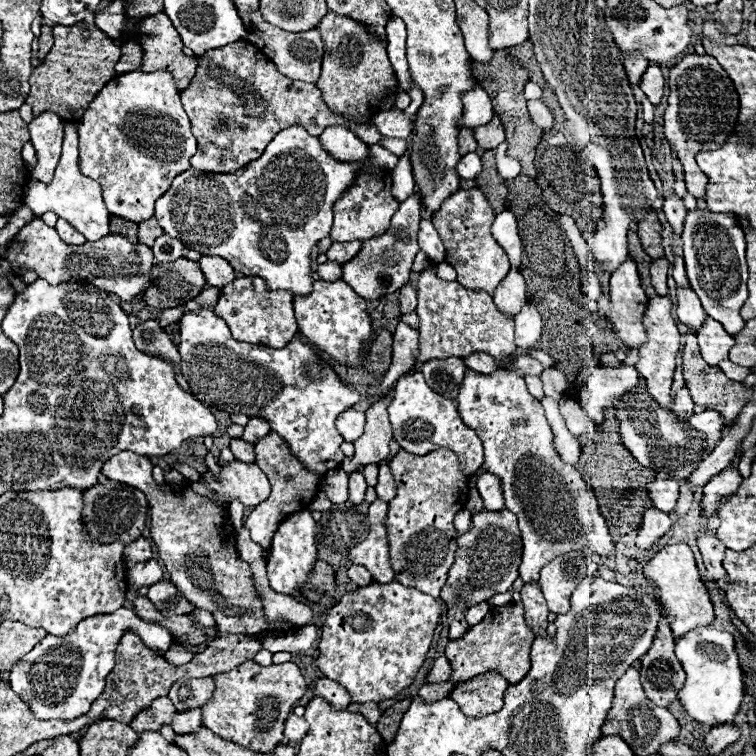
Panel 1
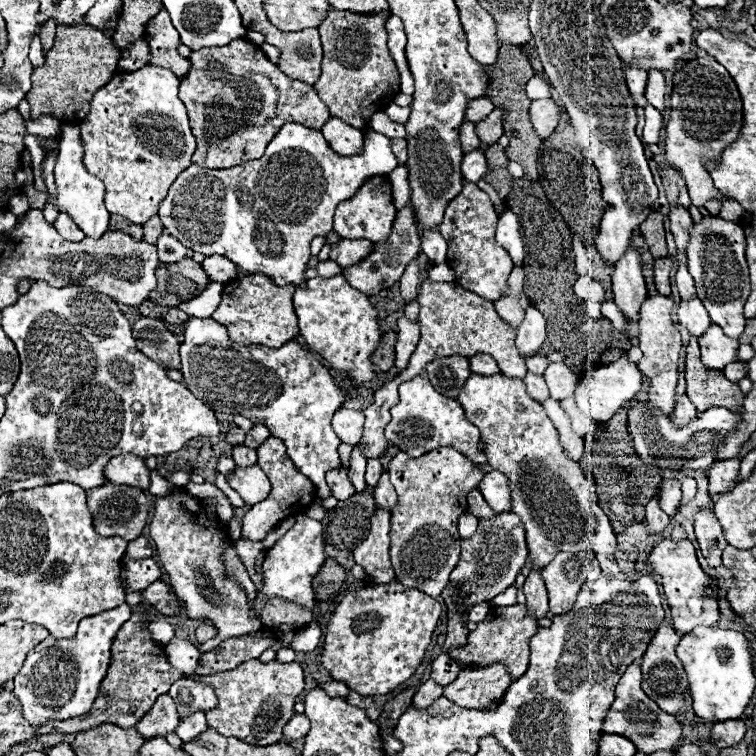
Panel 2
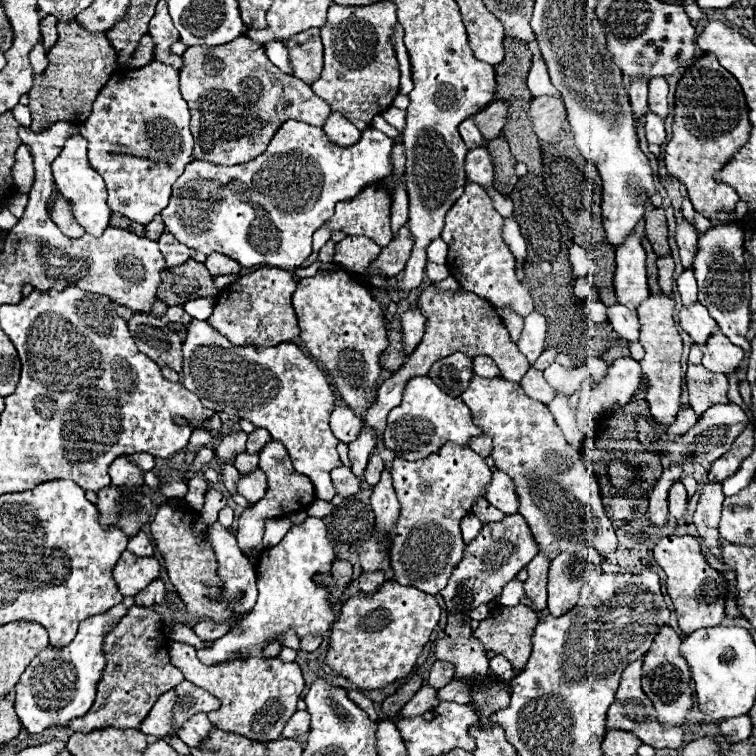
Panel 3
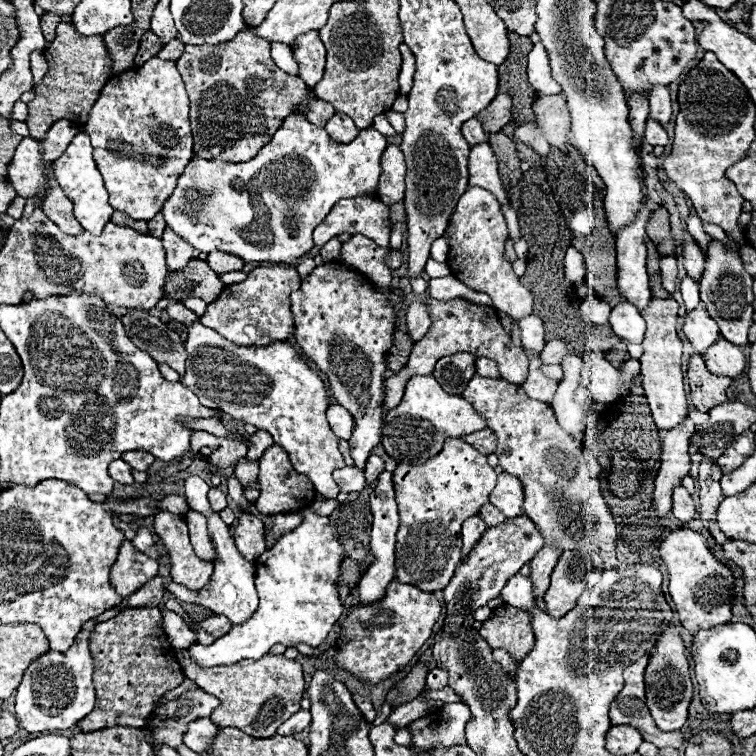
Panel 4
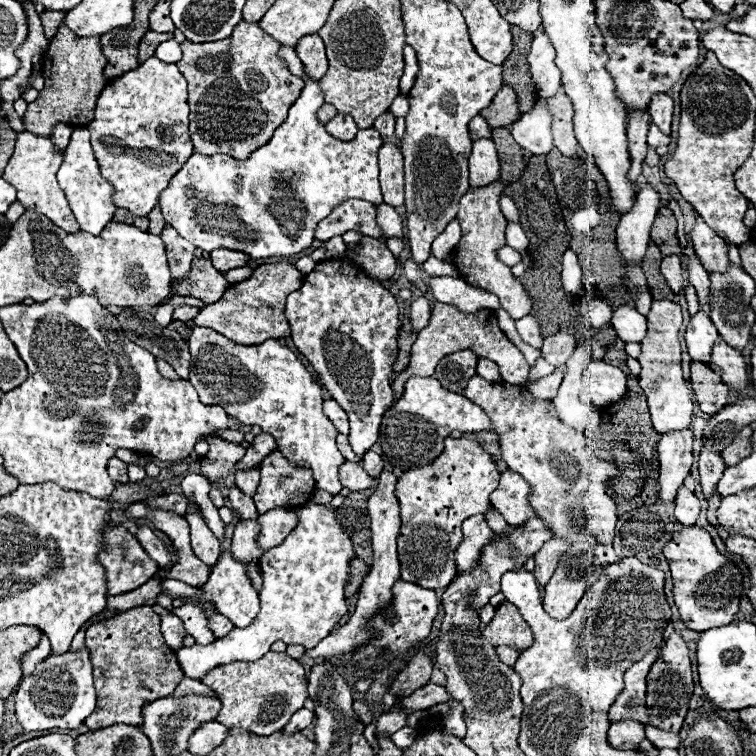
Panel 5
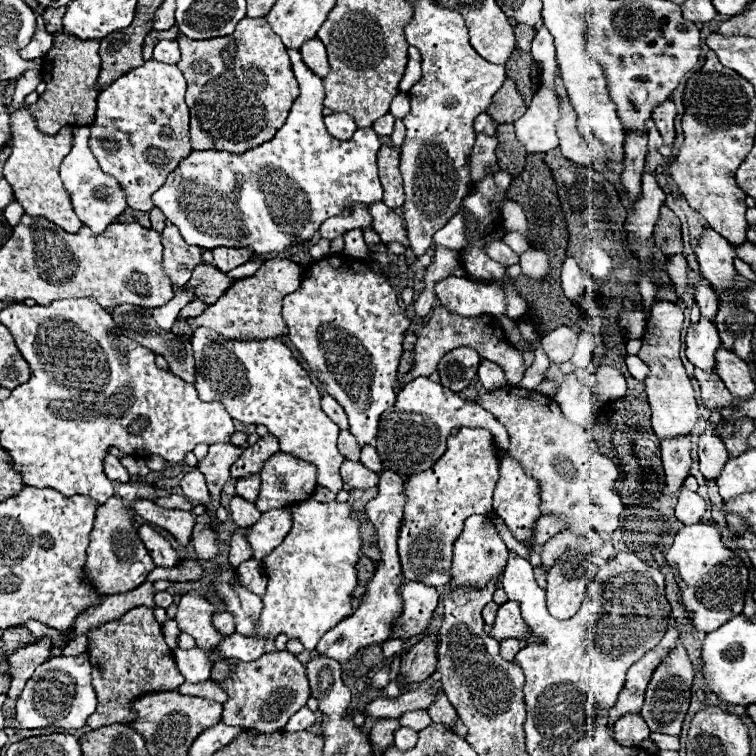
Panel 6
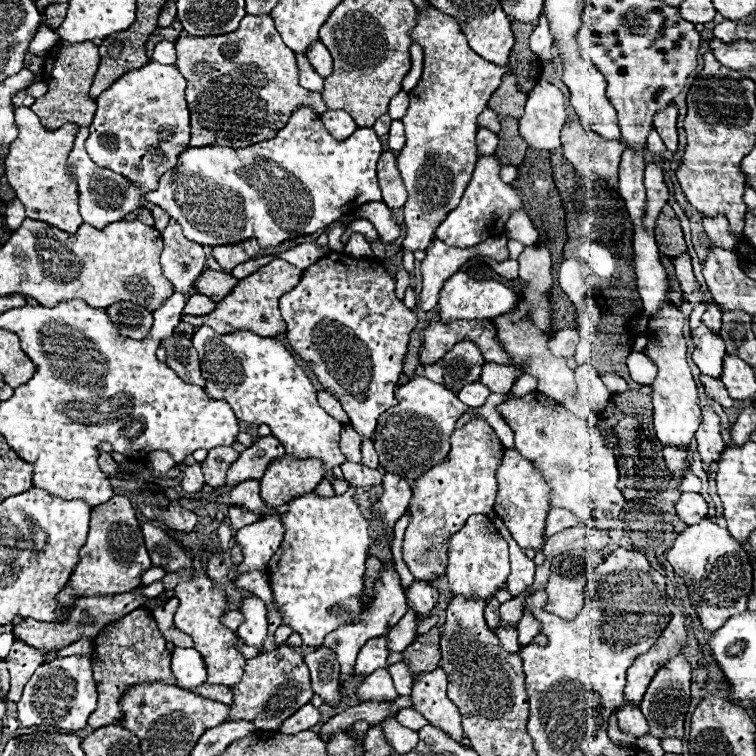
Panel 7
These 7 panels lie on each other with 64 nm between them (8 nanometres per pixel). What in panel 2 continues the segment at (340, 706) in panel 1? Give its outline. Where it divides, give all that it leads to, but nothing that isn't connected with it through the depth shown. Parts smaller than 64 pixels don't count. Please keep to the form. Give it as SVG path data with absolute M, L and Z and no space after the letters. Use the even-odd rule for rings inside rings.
M329 681L325 683L321 683L320 686L326 690L326 693L330 697L340 697L340 698L346 698L346 694L350 692L348 690L348 686L344 684L343 682L339 681Z

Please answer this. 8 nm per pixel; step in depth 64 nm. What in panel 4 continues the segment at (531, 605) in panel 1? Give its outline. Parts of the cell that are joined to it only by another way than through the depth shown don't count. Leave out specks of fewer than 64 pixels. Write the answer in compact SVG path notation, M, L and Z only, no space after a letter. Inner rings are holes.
M544 546L542 550L538 550L538 554L532 558L532 584L534 584L534 594L536 598L544 596L544 592L548 590L548 582L550 582L550 574L560 558L562 550L556 548L556 546Z

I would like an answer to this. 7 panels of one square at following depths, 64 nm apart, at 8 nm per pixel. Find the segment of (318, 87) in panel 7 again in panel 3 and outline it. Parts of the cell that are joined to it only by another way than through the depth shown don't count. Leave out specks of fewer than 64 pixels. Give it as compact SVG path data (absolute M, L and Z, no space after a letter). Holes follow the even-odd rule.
M268 42L266 44L266 52L268 52L268 56L270 56L270 60L280 68L280 66L284 66L282 70L286 72L286 74L292 74L292 66L290 66L290 60L288 60L288 48L280 42L280 44L274 44L274 42ZM288 120L274 134L266 152L246 164L222 166L206 160L190 162L184 174L174 182L170 204L160 214L168 232L206 256L210 252L222 252L238 260L244 268L270 266L294 272L310 256L312 234L334 214L336 202L358 196L366 186L390 174L390 152L392 140L374 128L362 130L354 146L340 148L328 140L322 128Z

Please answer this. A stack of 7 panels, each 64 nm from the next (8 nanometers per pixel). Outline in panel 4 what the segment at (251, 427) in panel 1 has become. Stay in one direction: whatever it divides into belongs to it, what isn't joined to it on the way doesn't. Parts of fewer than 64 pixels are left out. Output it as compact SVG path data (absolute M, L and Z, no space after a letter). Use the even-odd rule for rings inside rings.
M258 430L256 434L252 434L248 438L248 454L246 454L246 460L260 460L266 452L266 448L270 448L274 444L272 436L268 432L262 432Z

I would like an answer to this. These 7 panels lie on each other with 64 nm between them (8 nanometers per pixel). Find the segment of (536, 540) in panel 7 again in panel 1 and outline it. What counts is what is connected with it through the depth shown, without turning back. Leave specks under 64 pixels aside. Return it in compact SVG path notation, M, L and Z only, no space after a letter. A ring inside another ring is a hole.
M484 472L476 478L476 488L484 500L484 506L490 512L498 512L498 510L506 510L504 506L504 492L502 492L502 482L496 474Z

